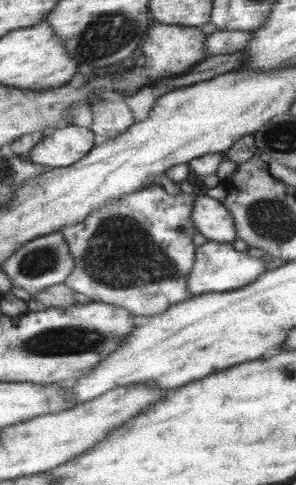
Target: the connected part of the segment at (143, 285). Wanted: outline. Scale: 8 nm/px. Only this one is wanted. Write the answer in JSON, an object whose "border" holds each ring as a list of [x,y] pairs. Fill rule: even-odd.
{"border":[[[154,184],[120,200],[111,200],[83,223],[63,228],[62,231],[71,244],[71,254],[77,260],[74,274],[66,283],[93,301],[115,304],[131,310],[139,325],[169,311],[175,304],[193,298],[193,291],[189,291],[189,280],[197,264],[200,247],[195,244],[199,227],[193,219],[193,213],[199,198],[195,193],[173,195],[161,184]]]}

